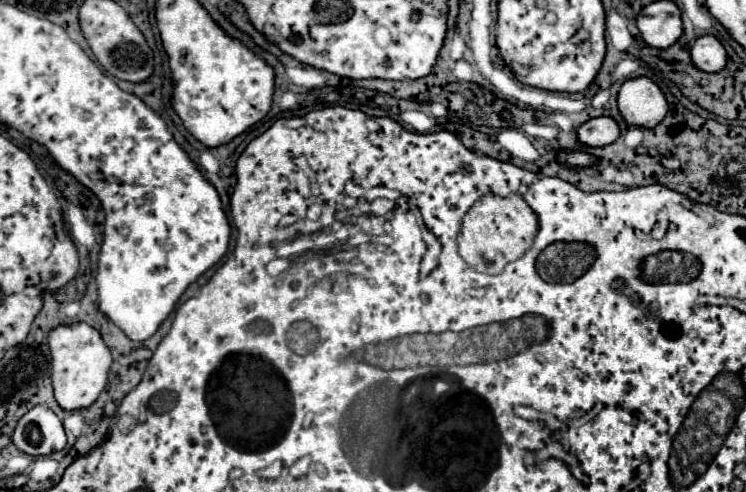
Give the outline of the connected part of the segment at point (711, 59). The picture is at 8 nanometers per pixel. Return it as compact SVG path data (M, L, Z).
M701 36L691 44L691 58L703 72L719 72L727 64L727 52L715 36Z

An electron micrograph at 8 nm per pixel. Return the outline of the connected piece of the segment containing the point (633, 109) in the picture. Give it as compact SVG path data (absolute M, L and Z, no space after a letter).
M645 76L627 80L619 90L617 102L625 122L643 128L657 126L669 110L661 88Z

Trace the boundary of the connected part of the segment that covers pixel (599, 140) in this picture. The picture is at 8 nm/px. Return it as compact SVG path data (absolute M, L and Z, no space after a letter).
M601 116L601 118L591 118L589 122L585 122L577 130L577 134L579 134L579 140L587 146L607 146L619 138L621 130L613 118Z

